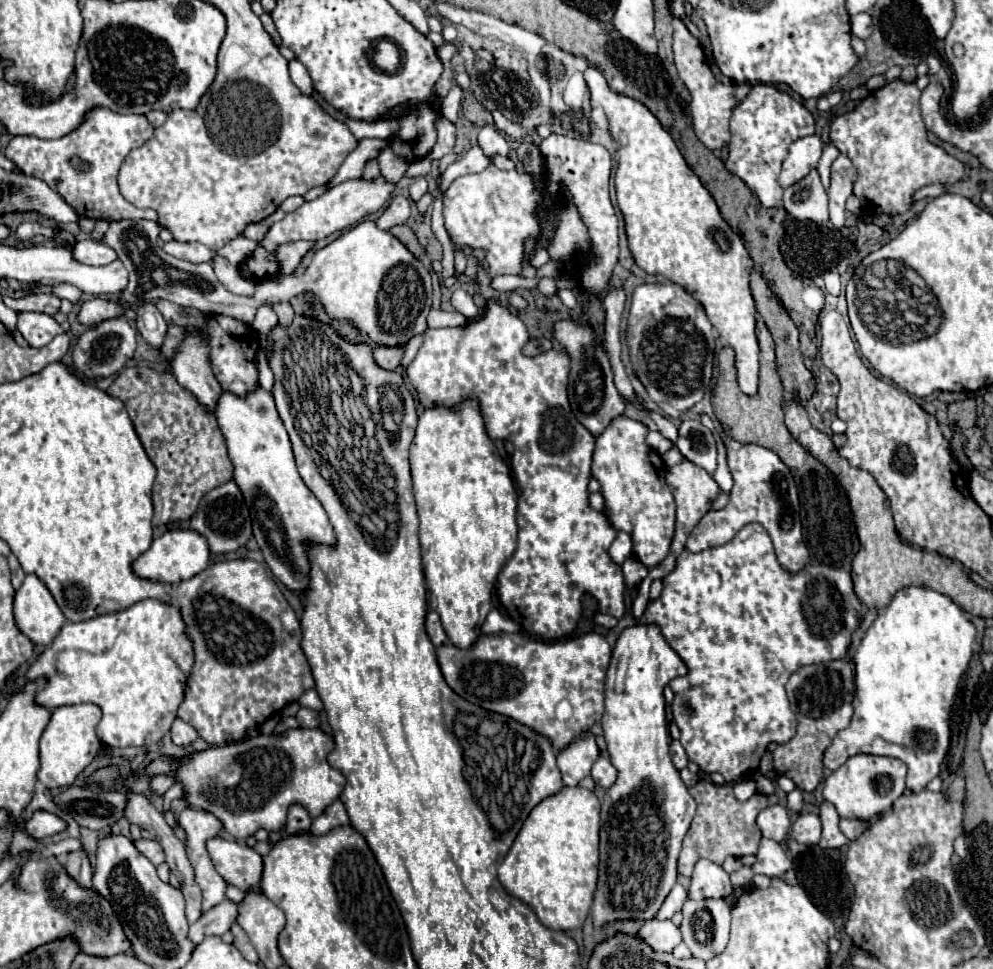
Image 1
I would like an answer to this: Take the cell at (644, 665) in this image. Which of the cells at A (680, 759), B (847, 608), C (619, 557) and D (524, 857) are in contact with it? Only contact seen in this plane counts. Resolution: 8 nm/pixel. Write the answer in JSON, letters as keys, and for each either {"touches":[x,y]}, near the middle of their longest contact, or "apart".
{"A":{"touches":[671,757]},"B":{"touches":[670,647]},"C":"apart","D":{"touches":[599,856]}}

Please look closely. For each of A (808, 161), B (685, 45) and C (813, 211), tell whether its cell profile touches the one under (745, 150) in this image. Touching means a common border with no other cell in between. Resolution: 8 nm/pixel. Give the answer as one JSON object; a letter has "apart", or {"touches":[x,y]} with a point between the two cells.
{"A":{"touches":[795,141]},"B":{"touches":[731,115]},"C":{"touches":[781,197]}}

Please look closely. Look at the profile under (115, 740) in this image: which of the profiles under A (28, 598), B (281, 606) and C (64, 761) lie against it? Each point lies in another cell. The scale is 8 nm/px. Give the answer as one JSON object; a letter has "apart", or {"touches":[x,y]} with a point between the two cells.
{"A":{"touches":[56,634]},"B":{"touches":[193,654]},"C":{"touches":[96,724]}}

